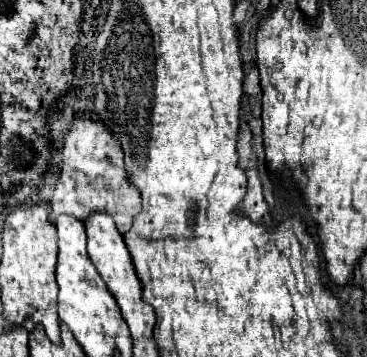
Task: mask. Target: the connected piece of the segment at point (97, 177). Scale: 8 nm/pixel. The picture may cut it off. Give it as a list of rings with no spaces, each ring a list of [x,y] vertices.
[[[76,119],[66,133],[64,151],[62,151],[62,171],[54,189],[52,199],[52,221],[58,215],[72,215],[78,221],[86,221],[86,217],[94,211],[108,213],[118,231],[126,233],[132,227],[134,217],[140,213],[140,193],[136,185],[130,183],[130,175],[124,167],[122,147],[118,147],[118,139],[104,123]]]

